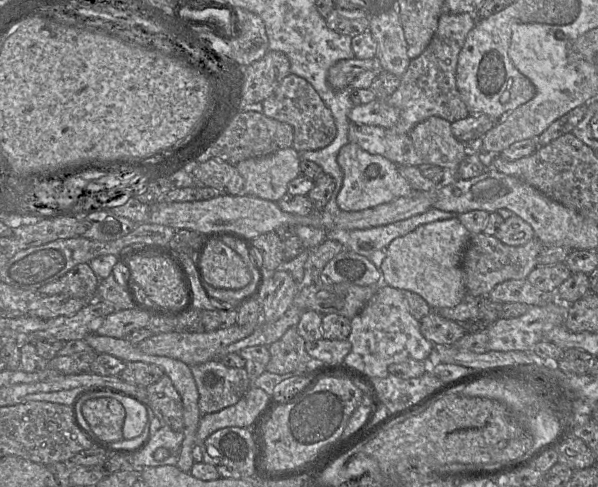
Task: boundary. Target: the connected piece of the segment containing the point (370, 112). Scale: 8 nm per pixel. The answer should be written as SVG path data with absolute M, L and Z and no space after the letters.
M375 99L367 104L354 105L348 117L351 123L392 128L398 121L399 112L386 100Z

